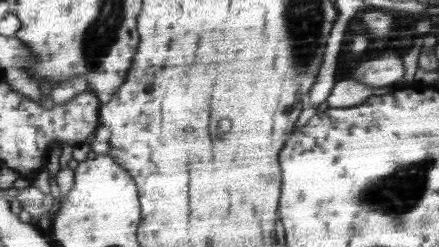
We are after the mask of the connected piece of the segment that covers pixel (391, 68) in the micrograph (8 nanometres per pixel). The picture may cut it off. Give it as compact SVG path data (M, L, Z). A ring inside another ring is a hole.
M383 53L381 57L375 57L371 61L361 63L359 67L353 69L353 77L361 83L373 87L383 87L384 85L397 85L397 81L403 77L405 67L403 59L395 53Z

